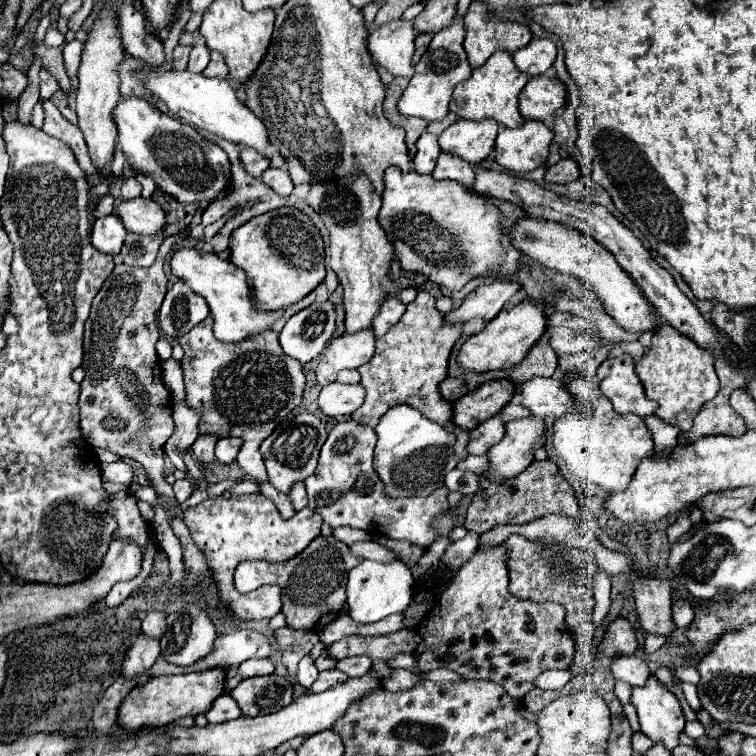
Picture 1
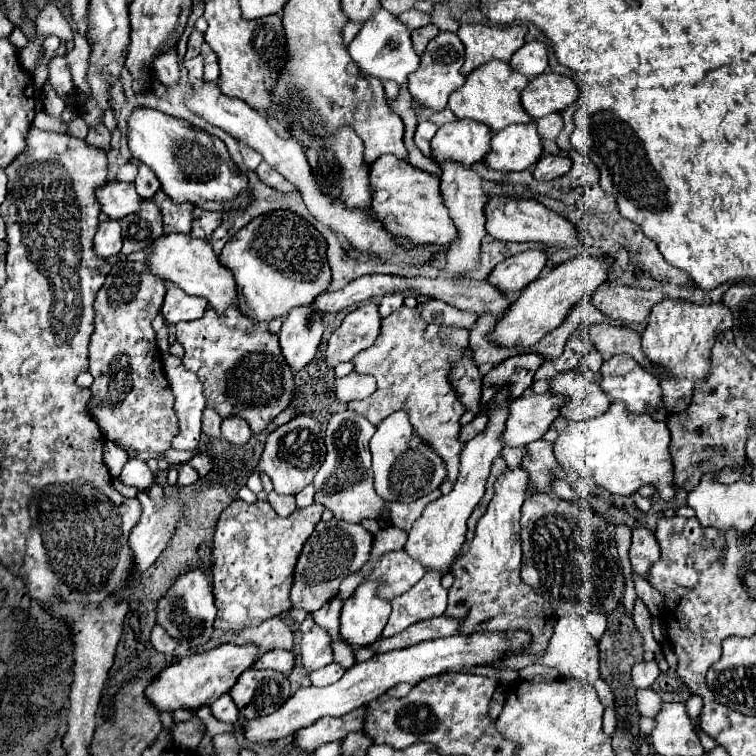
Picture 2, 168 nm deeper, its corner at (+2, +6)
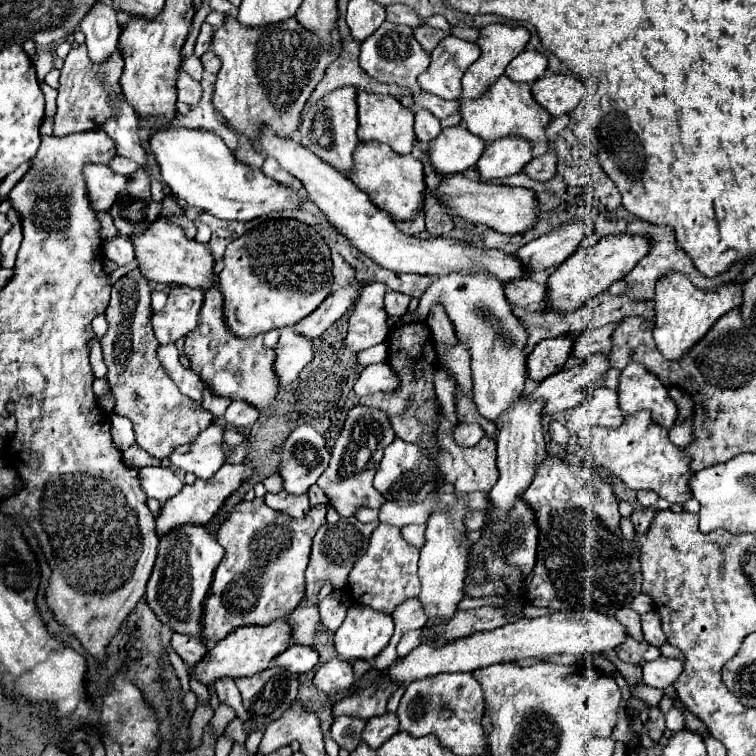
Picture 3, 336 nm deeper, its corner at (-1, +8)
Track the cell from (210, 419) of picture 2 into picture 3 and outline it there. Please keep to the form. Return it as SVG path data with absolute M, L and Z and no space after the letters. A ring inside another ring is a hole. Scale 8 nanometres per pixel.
M204 392L204 400L202 400L202 408L208 410L210 414L214 414L214 418L222 418L224 410L228 408L228 400L220 398L220 396L212 396L212 392Z

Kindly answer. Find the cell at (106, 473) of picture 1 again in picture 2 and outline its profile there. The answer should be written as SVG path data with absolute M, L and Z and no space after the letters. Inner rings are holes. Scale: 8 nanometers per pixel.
M131 458L123 472L121 472L121 482L127 484L127 486L135 486L139 488L141 492L145 492L149 486L153 486L157 482L157 476L149 470L149 466L143 462L143 460L137 460L137 458Z

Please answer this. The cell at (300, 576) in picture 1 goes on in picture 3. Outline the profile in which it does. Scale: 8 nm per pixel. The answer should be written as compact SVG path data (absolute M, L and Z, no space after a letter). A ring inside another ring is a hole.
M340 518L336 524L322 524L312 542L310 564L306 568L306 598L312 598L320 592L320 588L328 582L332 588L344 588L348 584L348 572L352 564L366 552L372 530L378 522L362 524L356 518Z

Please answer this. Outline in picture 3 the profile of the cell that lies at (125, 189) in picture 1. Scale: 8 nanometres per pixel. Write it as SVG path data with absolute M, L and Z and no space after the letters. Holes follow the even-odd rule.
M116 156L112 162L110 162L110 168L122 176L130 176L132 172L136 172L140 166L138 164L132 164L132 160L128 158L122 158L122 156Z

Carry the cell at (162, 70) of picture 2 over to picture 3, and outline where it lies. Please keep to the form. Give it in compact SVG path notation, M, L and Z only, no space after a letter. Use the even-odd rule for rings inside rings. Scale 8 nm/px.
M180 68L180 70L178 70L176 90L178 90L178 100L180 100L180 102L184 102L184 104L188 104L188 106L196 104L196 102L200 100L200 96L202 96L200 82L192 80L192 78L184 72L184 68Z

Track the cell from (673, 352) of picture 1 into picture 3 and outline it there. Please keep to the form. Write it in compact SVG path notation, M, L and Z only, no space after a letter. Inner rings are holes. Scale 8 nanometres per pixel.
M670 274L664 276L656 284L656 296L654 296L654 328L652 336L656 342L656 348L664 354L668 360L680 360L688 354L688 348L704 336L712 324L732 308L738 308L742 302L742 286L738 284L726 284L712 292L702 292L688 284L688 278L684 274Z

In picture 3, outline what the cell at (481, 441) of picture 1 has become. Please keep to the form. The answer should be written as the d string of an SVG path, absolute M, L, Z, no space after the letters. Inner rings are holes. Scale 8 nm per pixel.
M456 424L454 426L454 440L460 446L474 446L484 436L484 430L480 424Z

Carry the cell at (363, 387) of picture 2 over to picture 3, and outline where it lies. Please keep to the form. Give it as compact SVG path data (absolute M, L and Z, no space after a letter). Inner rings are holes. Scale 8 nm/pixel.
M386 362L380 364L372 364L368 368L364 368L354 384L354 392L356 396L364 396L364 394L374 394L378 390L392 390L398 384L398 376L392 372L392 368Z

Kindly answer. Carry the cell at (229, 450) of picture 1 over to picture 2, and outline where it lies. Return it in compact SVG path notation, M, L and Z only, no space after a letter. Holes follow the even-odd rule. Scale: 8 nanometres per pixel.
M223 418L221 430L223 430L225 440L229 440L229 442L233 442L237 446L245 444L253 436L249 424L243 418Z

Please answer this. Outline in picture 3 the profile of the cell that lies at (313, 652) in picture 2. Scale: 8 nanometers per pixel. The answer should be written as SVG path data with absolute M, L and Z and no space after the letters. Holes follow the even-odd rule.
M334 590L332 594L328 594L320 604L320 620L322 620L322 630L328 632L330 636L334 636L334 632L338 630L338 626L342 624L342 620L346 618L346 606L342 606L336 598L336 592Z

